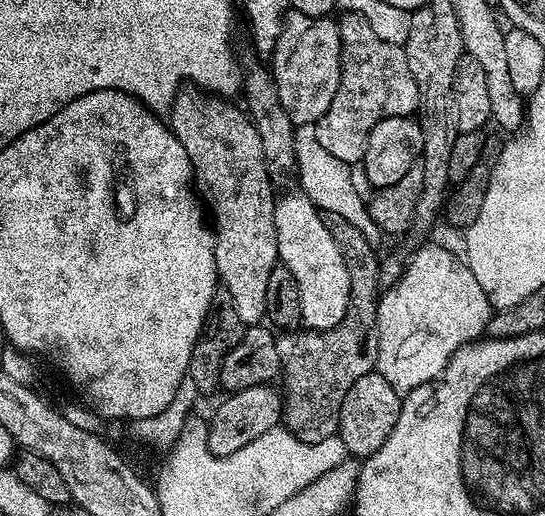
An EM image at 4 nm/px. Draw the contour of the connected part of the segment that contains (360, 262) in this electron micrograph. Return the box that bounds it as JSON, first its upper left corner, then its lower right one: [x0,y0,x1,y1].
[282,213,380,443]

